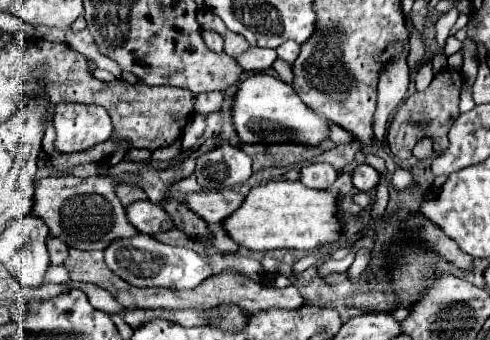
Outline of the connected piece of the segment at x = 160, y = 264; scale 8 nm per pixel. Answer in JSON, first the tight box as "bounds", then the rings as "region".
{"bounds":[104,234,212,290],"region":[[[138,234],[132,238],[120,238],[112,242],[104,250],[106,264],[110,270],[134,286],[154,286],[154,288],[170,288],[170,290],[190,290],[198,286],[212,274],[212,266],[200,254],[188,248],[168,246],[154,240],[148,234]]]}

